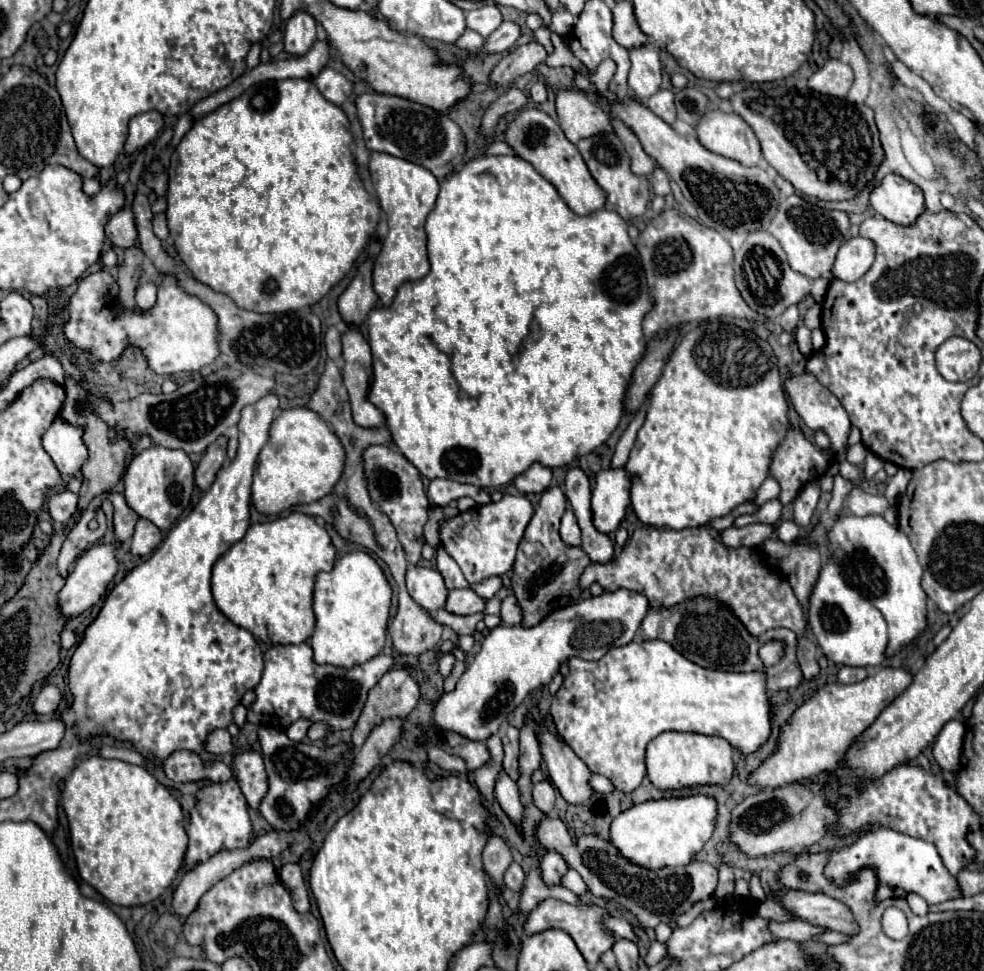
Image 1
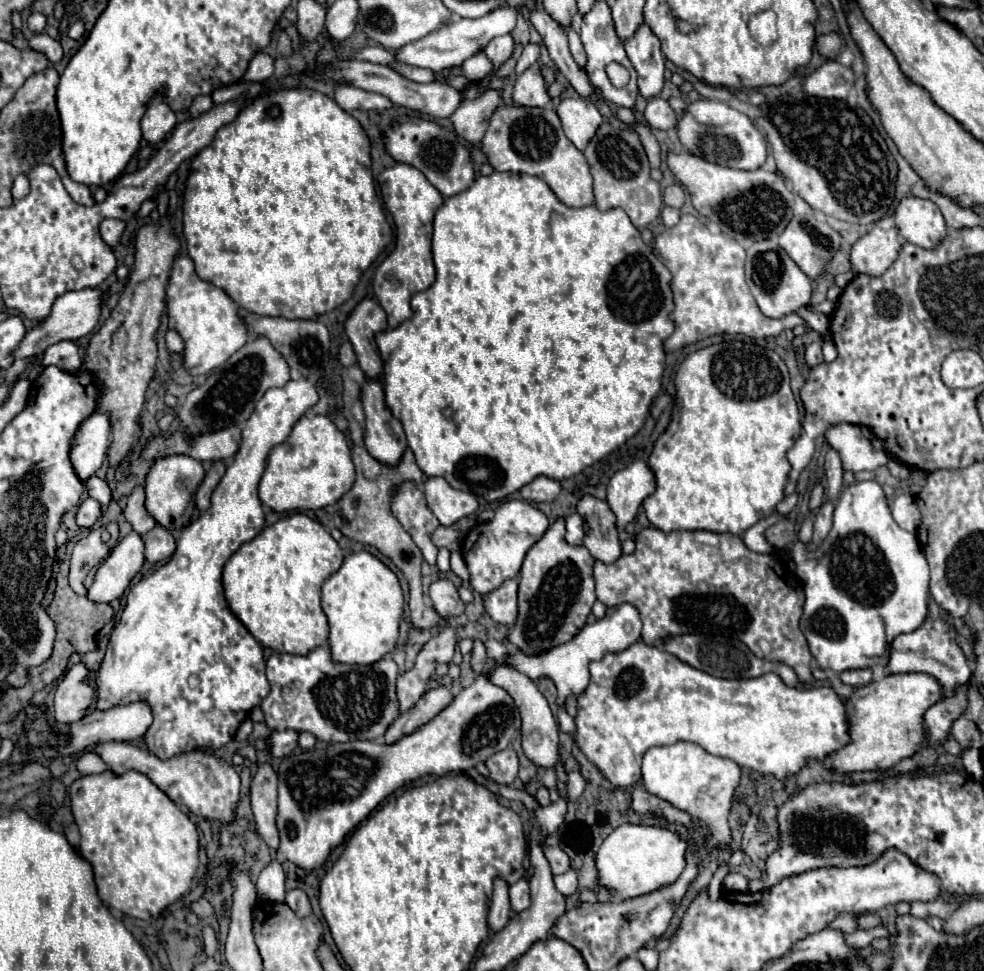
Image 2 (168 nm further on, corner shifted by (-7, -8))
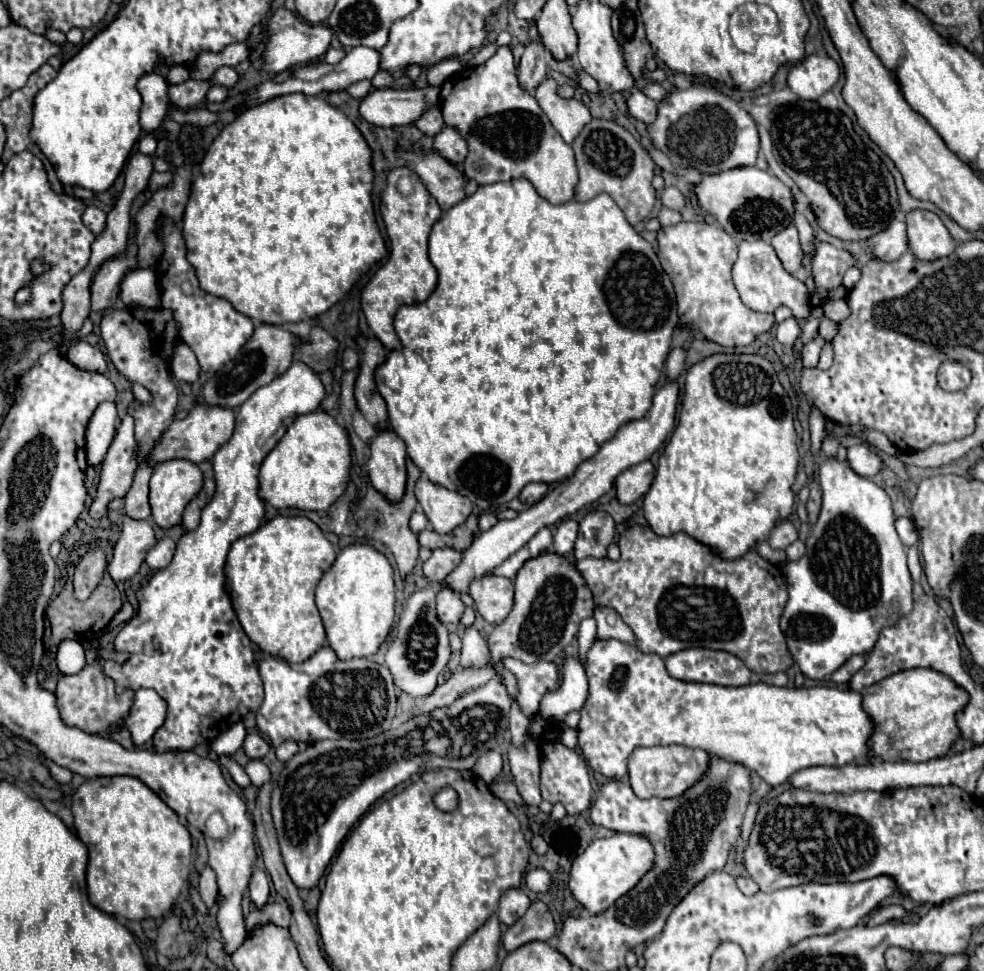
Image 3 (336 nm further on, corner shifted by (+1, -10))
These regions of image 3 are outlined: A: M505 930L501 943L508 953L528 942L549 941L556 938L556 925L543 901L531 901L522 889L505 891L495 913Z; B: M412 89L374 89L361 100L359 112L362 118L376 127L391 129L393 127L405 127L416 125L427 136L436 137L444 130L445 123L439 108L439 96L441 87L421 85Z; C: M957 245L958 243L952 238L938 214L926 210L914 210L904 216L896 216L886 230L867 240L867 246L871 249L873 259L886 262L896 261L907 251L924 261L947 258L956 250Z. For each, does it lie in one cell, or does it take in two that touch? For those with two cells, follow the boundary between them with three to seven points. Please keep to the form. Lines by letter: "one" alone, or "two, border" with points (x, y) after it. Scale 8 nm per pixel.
A: two, border (532, 902), (515, 922), (505, 928)
B: two, border (438, 105), (430, 105), (415, 124)
C: two, border (904, 216), (906, 233), (909, 250)

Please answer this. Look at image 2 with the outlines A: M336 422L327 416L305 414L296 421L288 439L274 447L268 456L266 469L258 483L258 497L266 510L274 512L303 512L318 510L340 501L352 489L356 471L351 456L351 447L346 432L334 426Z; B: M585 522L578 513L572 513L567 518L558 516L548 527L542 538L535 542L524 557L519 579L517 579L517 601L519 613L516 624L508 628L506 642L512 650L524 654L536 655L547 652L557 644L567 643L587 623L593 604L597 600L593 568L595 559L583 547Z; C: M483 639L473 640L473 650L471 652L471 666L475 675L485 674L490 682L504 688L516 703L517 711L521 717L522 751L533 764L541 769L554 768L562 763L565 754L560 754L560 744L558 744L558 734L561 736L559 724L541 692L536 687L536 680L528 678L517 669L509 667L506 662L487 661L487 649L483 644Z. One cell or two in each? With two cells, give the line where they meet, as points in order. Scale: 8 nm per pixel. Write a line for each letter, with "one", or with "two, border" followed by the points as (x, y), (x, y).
A: one
B: two, border (565, 518), (564, 538), (572, 545), (581, 546)
C: one

